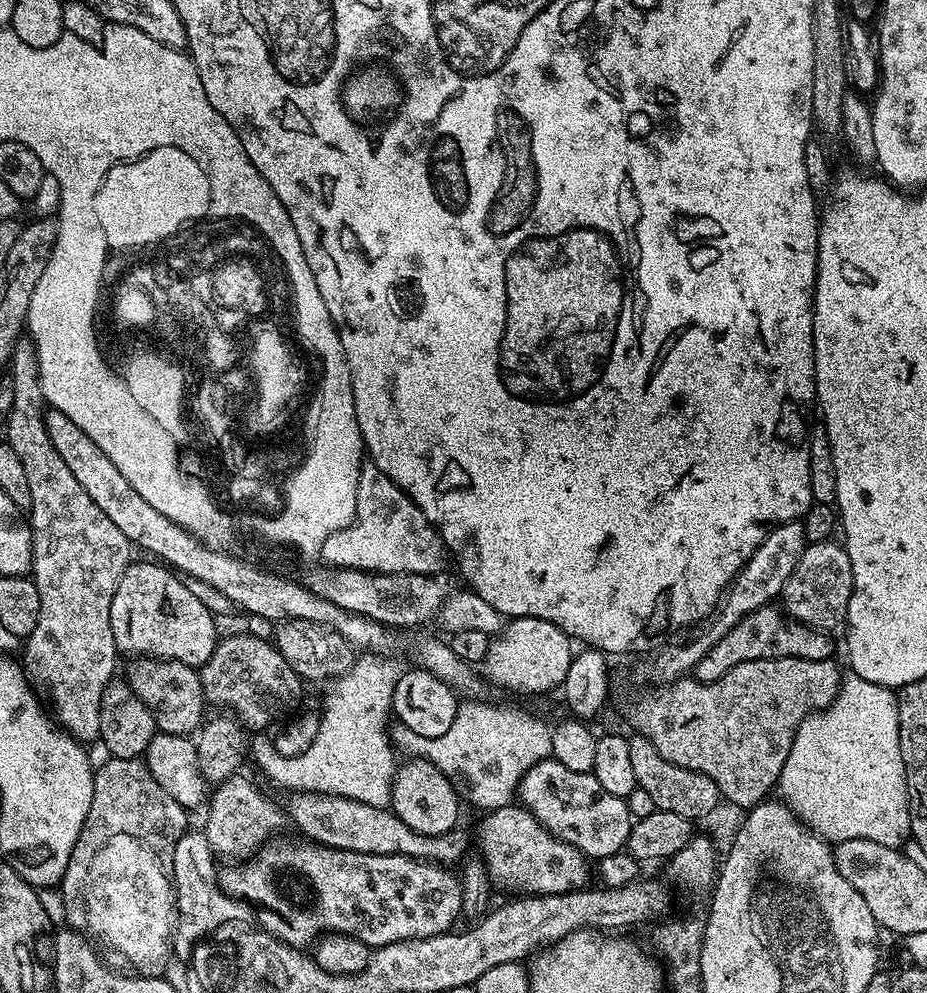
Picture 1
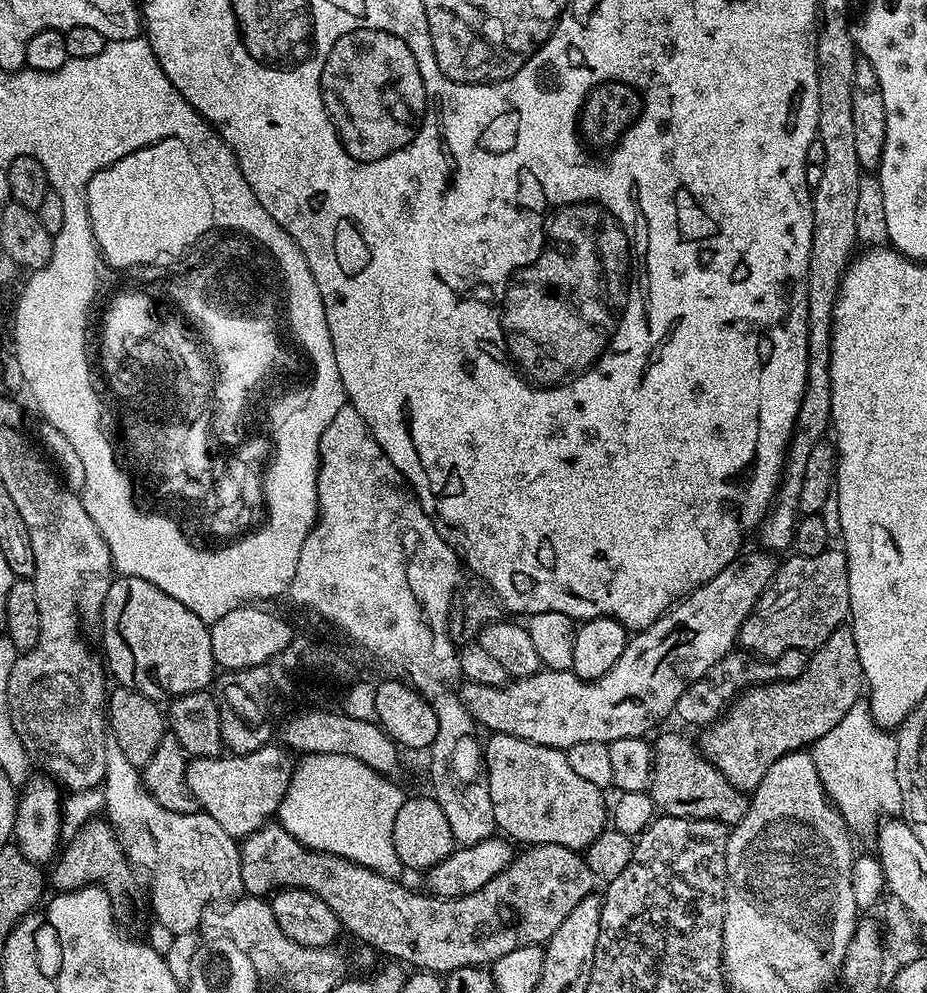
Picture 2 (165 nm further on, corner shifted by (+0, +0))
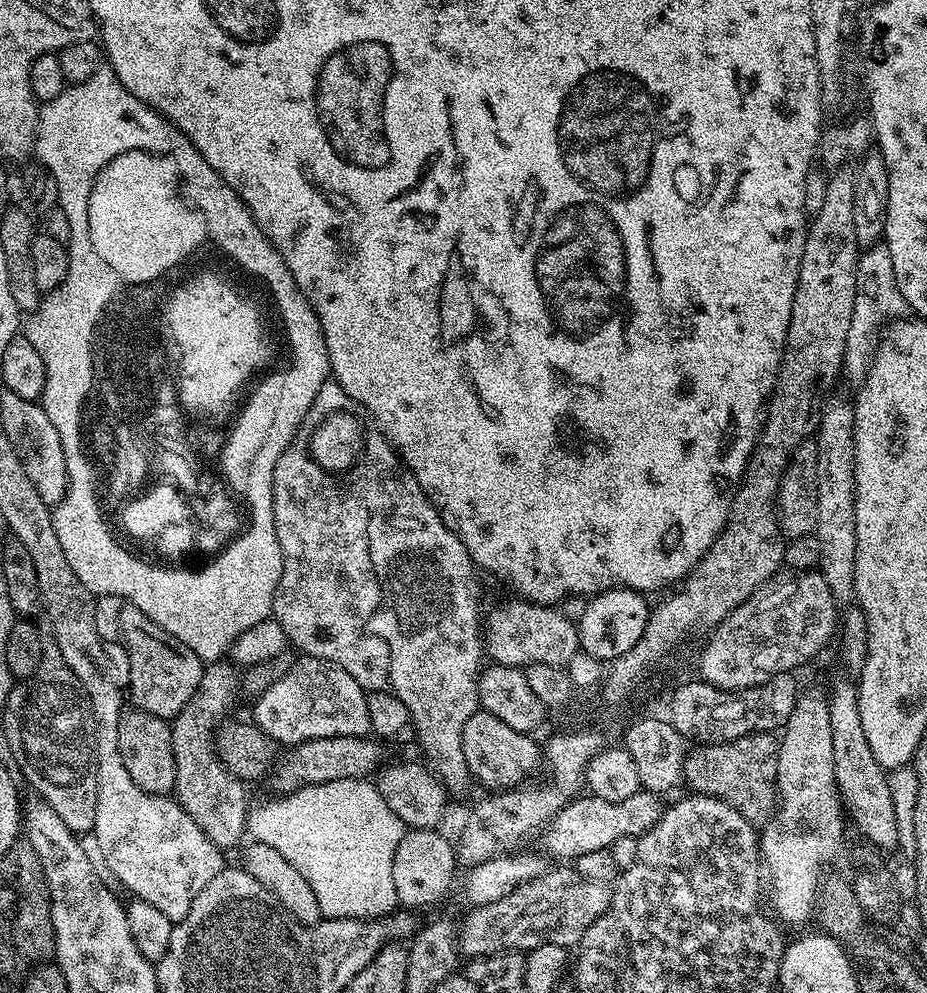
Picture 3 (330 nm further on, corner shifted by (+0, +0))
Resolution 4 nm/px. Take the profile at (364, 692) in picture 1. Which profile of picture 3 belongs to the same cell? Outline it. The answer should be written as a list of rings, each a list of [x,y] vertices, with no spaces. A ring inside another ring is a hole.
[[[346,778],[338,782],[308,784],[275,798],[277,800],[268,800],[257,808],[255,805],[249,811],[247,835],[258,842],[266,842],[266,846],[274,846],[274,850],[278,850],[278,854],[282,854],[282,858],[286,858],[286,862],[290,862],[290,866],[310,882],[318,898],[321,917],[366,920],[385,916],[397,907],[394,850],[398,850],[398,842],[402,842],[406,825],[396,817],[394,810],[390,810],[390,806],[386,806],[386,798],[378,794],[371,779]]]

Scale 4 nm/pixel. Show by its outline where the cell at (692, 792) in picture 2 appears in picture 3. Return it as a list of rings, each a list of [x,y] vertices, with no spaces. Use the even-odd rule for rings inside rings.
[[[755,732],[725,744],[706,744],[689,751],[684,760],[683,783],[689,784],[693,793],[713,796],[738,810],[746,822],[763,826],[776,811],[776,775],[780,746],[770,732]]]

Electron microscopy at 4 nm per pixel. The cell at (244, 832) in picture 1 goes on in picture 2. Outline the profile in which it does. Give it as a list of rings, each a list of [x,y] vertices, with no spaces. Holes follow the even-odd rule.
[[[278,822],[263,824],[256,832],[243,837],[239,845],[240,873],[244,883],[243,891],[249,897],[267,897],[282,888],[301,888],[310,890],[340,919],[343,931],[353,932],[360,940],[365,940],[369,949],[377,953],[385,952],[388,958],[405,965],[413,964],[413,969],[421,972],[447,974],[459,968],[475,968],[490,966],[502,954],[510,954],[510,950],[518,950],[518,946],[527,944],[543,945],[562,926],[566,914],[582,902],[582,898],[593,895],[594,886],[598,881],[590,866],[584,861],[583,855],[575,848],[558,846],[557,844],[534,844],[523,849],[524,853],[517,855],[486,886],[474,890],[465,896],[451,898],[433,898],[431,895],[408,893],[396,878],[382,876],[335,856],[329,852],[314,852],[303,844]]]

